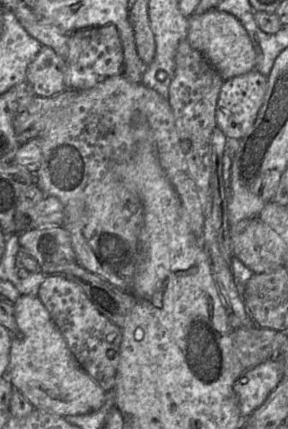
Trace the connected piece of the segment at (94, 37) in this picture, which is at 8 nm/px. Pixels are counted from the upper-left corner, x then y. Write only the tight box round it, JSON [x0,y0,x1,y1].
[64,25,124,89]

